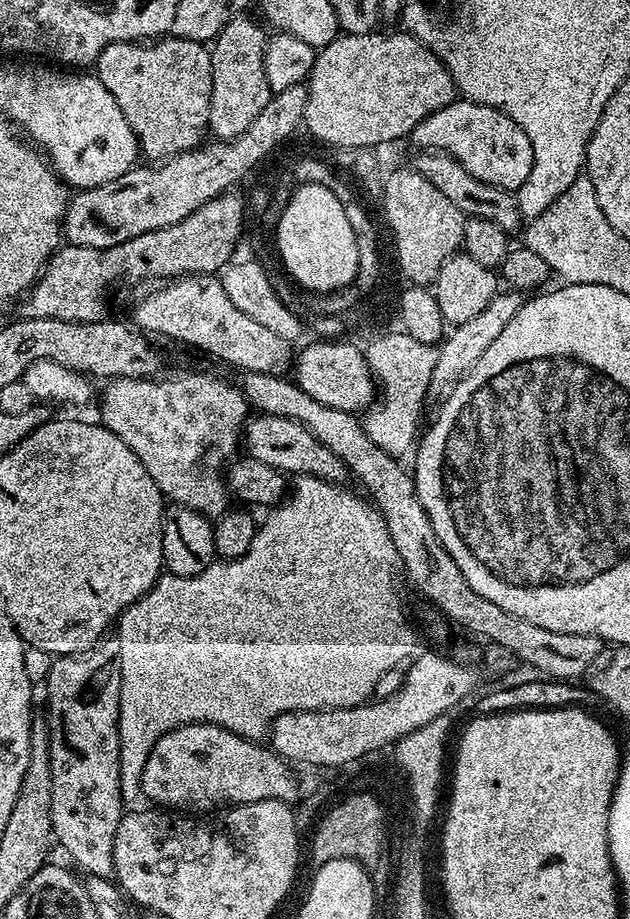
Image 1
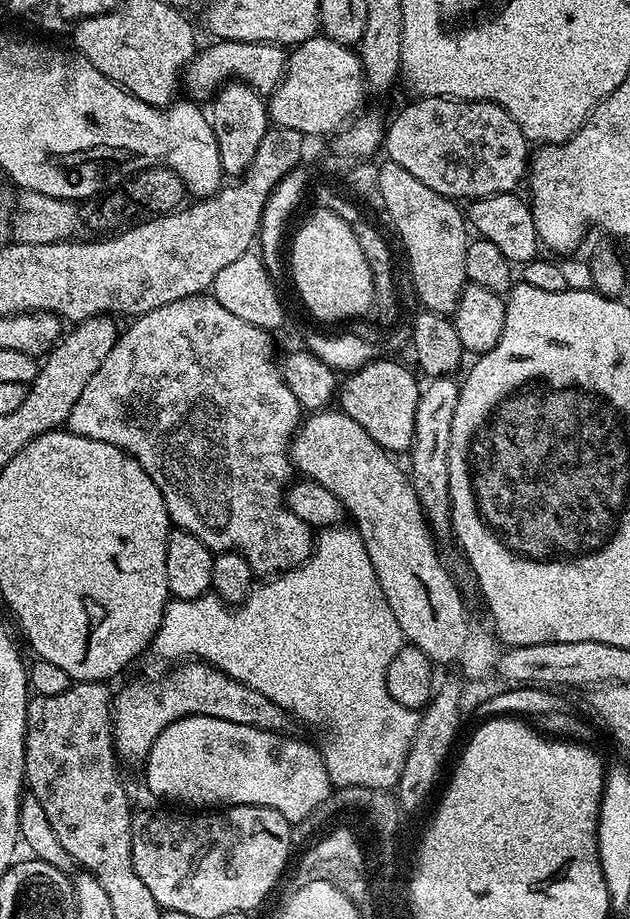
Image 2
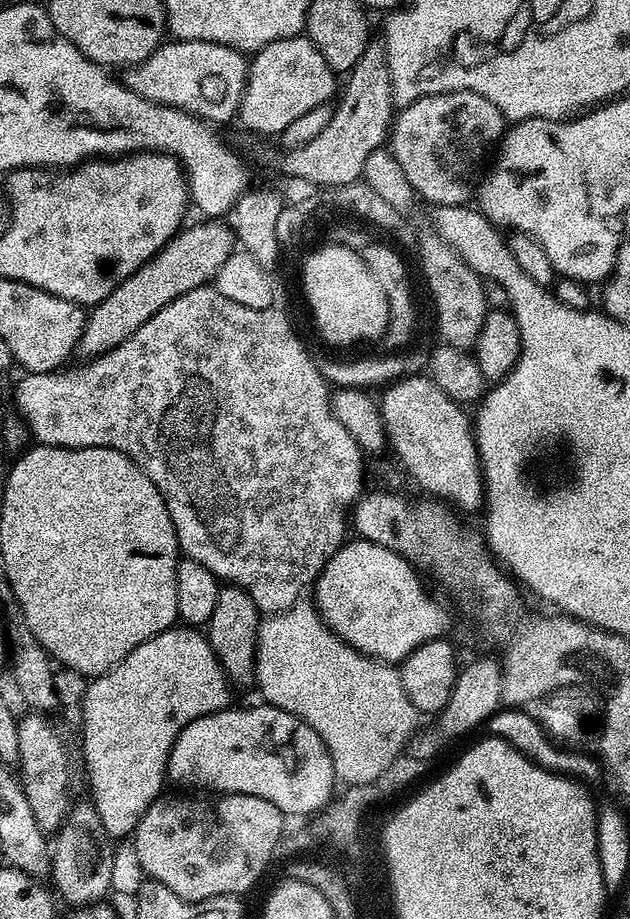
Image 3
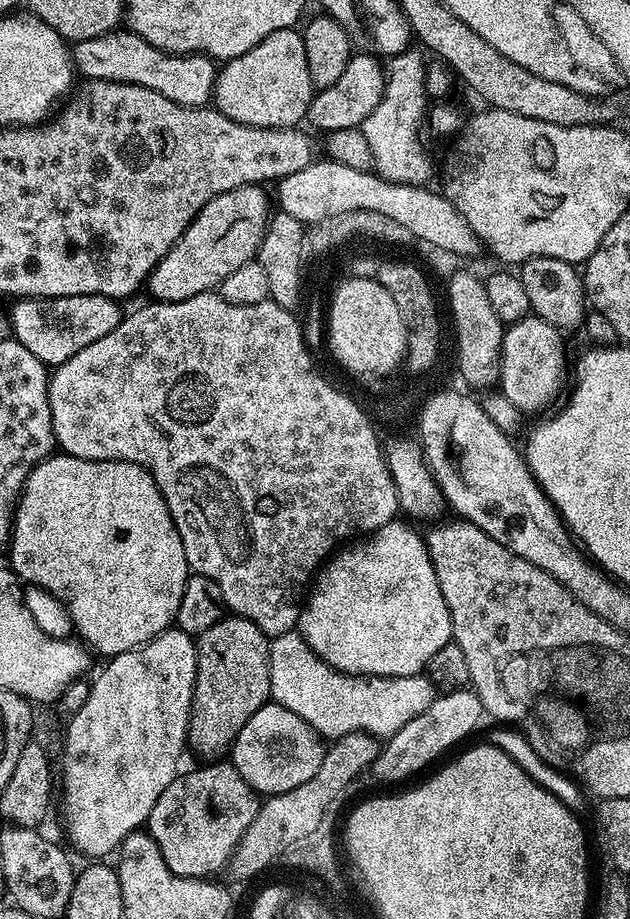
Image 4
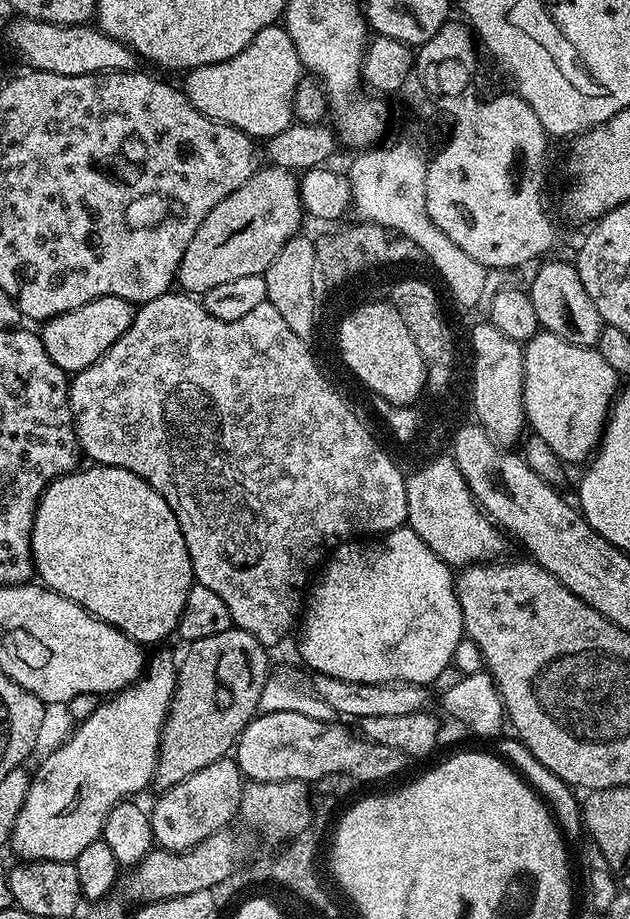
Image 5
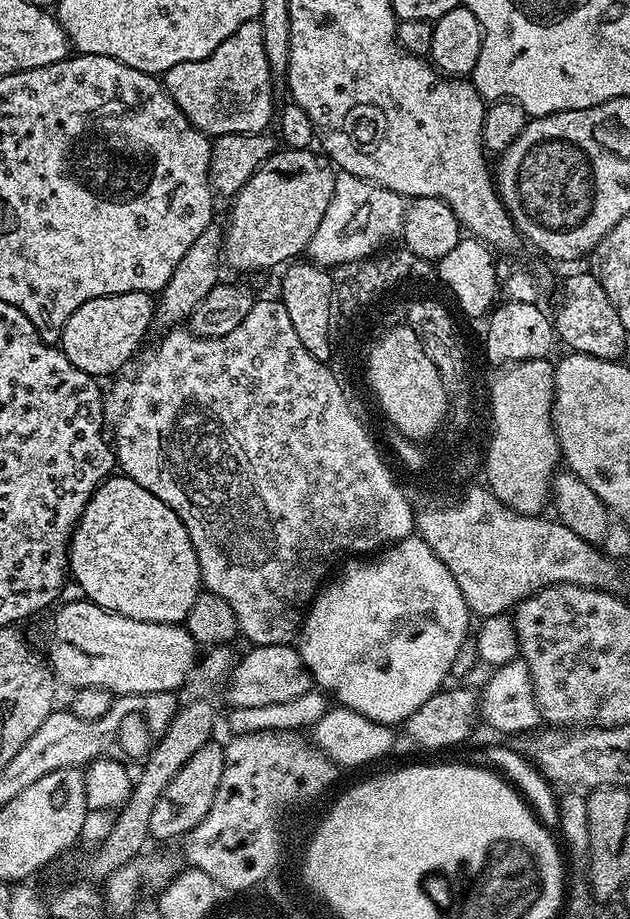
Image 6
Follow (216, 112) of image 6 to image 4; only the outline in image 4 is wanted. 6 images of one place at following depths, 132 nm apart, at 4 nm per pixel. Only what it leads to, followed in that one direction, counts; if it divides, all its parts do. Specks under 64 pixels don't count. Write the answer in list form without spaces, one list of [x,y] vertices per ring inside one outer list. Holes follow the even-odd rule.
[[[287,28],[274,30],[274,34],[262,38],[254,50],[246,50],[246,54],[227,61],[216,73],[212,100],[216,111],[226,114],[226,118],[234,118],[234,122],[255,128],[294,128],[301,123],[299,120],[303,121],[307,117],[313,95],[303,35],[296,28]]]

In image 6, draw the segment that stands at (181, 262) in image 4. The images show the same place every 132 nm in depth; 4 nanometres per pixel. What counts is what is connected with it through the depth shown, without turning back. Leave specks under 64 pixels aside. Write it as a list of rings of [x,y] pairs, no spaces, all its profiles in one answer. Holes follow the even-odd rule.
[[[307,148],[278,150],[246,186],[237,192],[228,212],[228,229],[222,232],[222,260],[225,265],[248,272],[251,268],[276,268],[295,261],[307,249],[322,214],[334,198],[337,173],[323,155]]]

